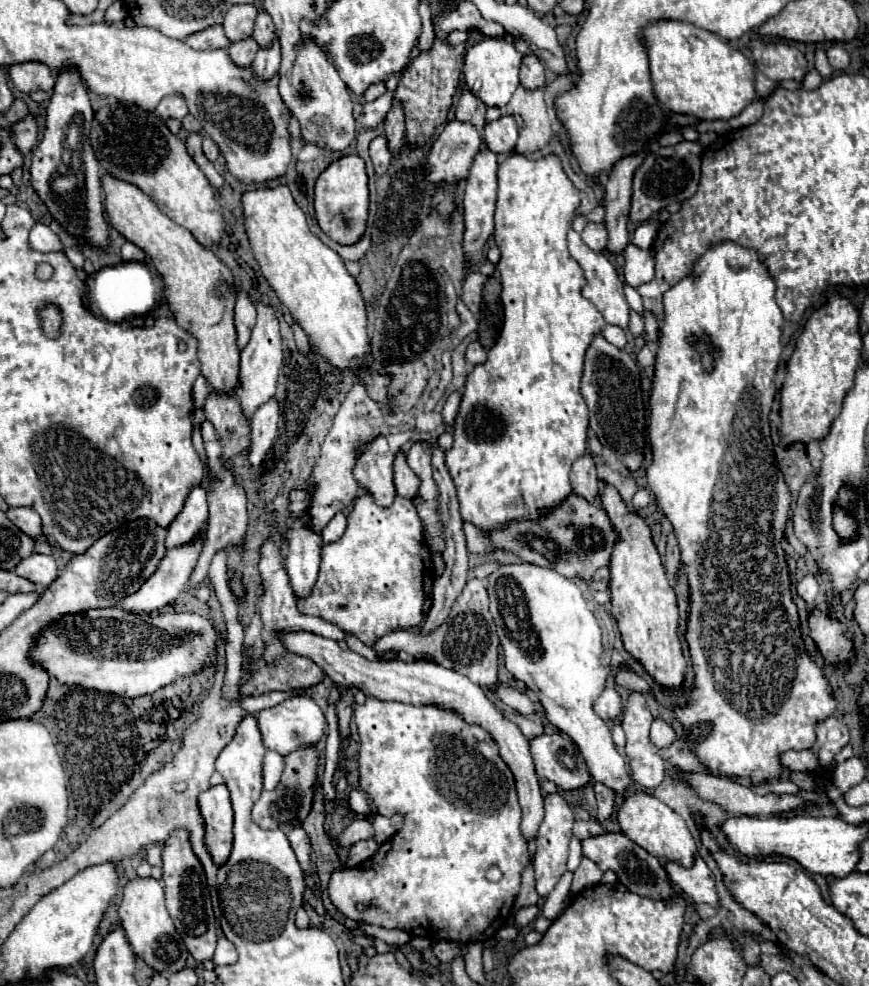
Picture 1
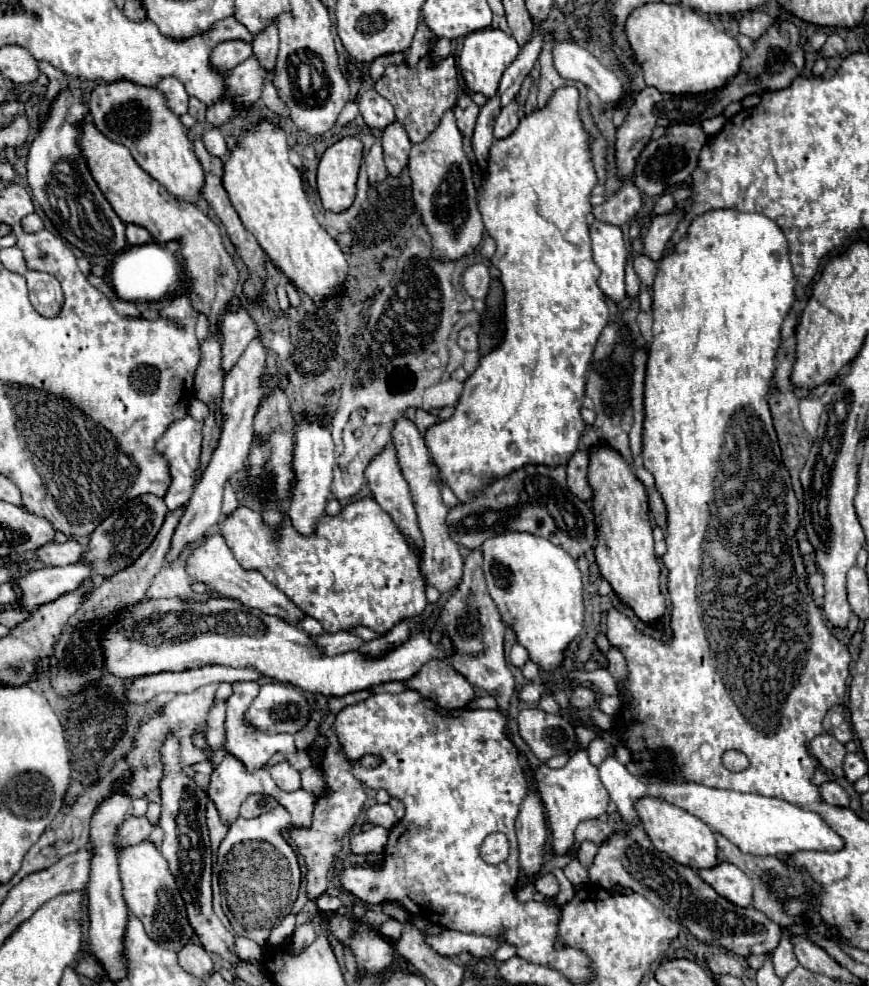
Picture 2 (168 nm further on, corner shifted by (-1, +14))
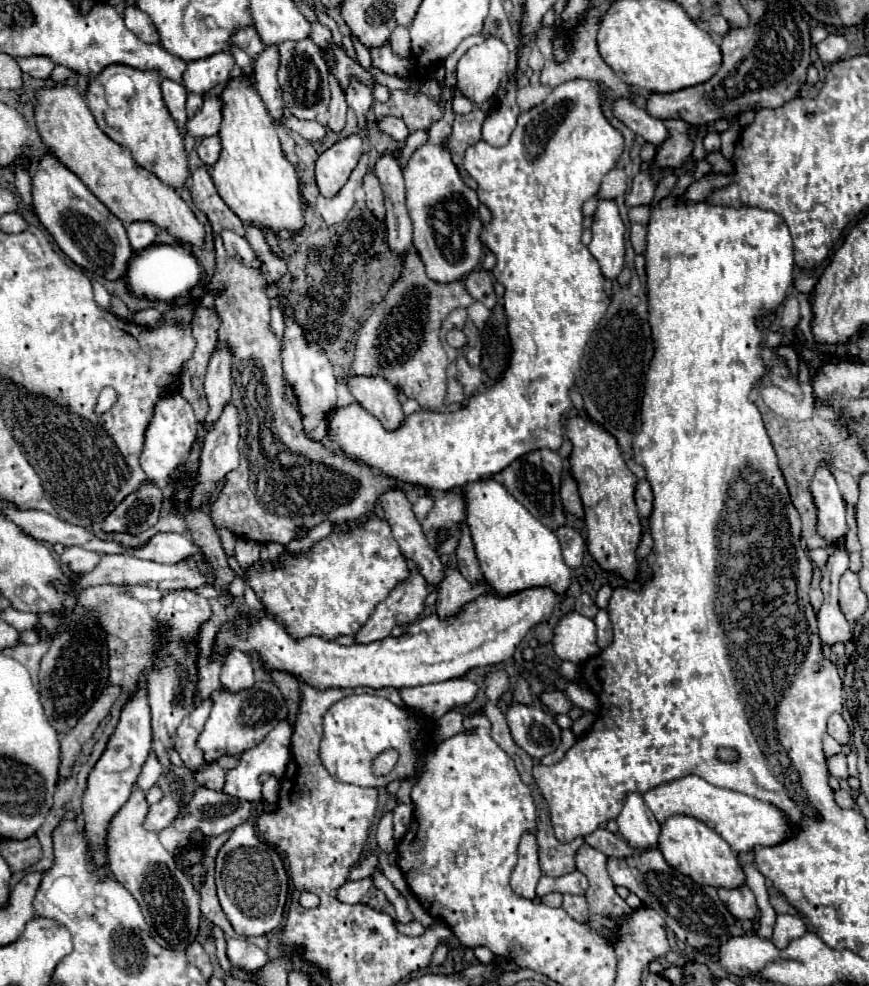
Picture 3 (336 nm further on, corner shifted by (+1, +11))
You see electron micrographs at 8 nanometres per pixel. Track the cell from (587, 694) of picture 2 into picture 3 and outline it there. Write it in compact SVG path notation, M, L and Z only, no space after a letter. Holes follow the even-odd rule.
M543 692L541 702L553 712L553 714L565 714L569 712L575 704L563 694L563 692Z

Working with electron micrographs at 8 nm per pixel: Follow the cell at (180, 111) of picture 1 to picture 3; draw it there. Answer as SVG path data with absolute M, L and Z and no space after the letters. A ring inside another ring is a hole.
M163 80L161 82L161 90L163 90L163 100L173 116L173 120L177 122L177 126L183 130L187 116L185 116L185 100L187 100L187 90L173 82L173 80Z

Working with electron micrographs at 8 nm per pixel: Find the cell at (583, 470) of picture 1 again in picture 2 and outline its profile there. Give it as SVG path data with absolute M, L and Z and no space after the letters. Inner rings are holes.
M577 451L567 463L567 487L581 501L591 501L591 497L593 497L593 491L587 483L587 467L589 467L587 451Z

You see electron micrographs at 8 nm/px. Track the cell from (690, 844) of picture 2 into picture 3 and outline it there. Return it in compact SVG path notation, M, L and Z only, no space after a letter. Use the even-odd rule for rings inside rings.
M669 816L661 824L661 834L659 834L659 850L663 858L667 860L669 866L679 870L681 874L689 876L693 882L699 884L709 884L715 888L737 888L737 884L745 882L743 870L737 864L737 858L729 844L709 826L705 826L701 820L691 818L691 816Z

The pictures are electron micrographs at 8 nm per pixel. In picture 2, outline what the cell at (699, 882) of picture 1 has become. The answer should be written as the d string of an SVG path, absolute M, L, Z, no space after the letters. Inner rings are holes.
M721 861L713 869L699 869L699 877L709 883L721 897L729 899L733 905L749 907L753 901L753 881L735 865Z

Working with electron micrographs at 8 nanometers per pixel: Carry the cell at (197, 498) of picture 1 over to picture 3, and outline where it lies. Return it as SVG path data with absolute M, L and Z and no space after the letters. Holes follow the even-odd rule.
M181 394L161 398L153 412L153 420L145 432L145 446L143 446L143 452L139 458L141 468L145 470L151 484L155 484L163 490L173 484L173 474L185 462L185 458L195 442L195 436L197 436L197 418L195 418L191 404Z

